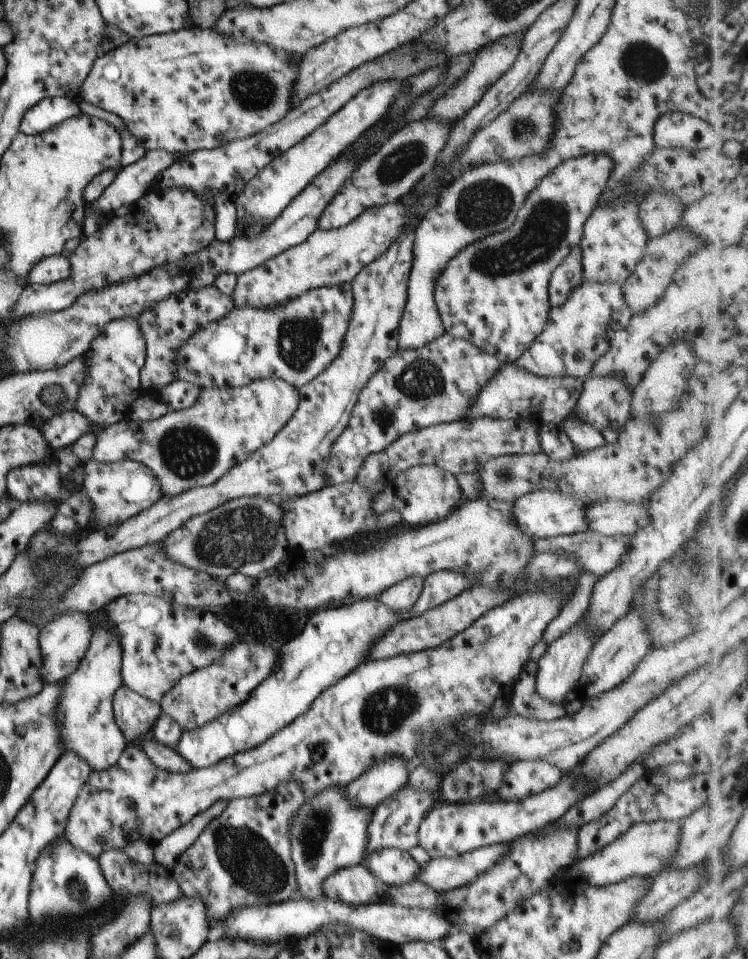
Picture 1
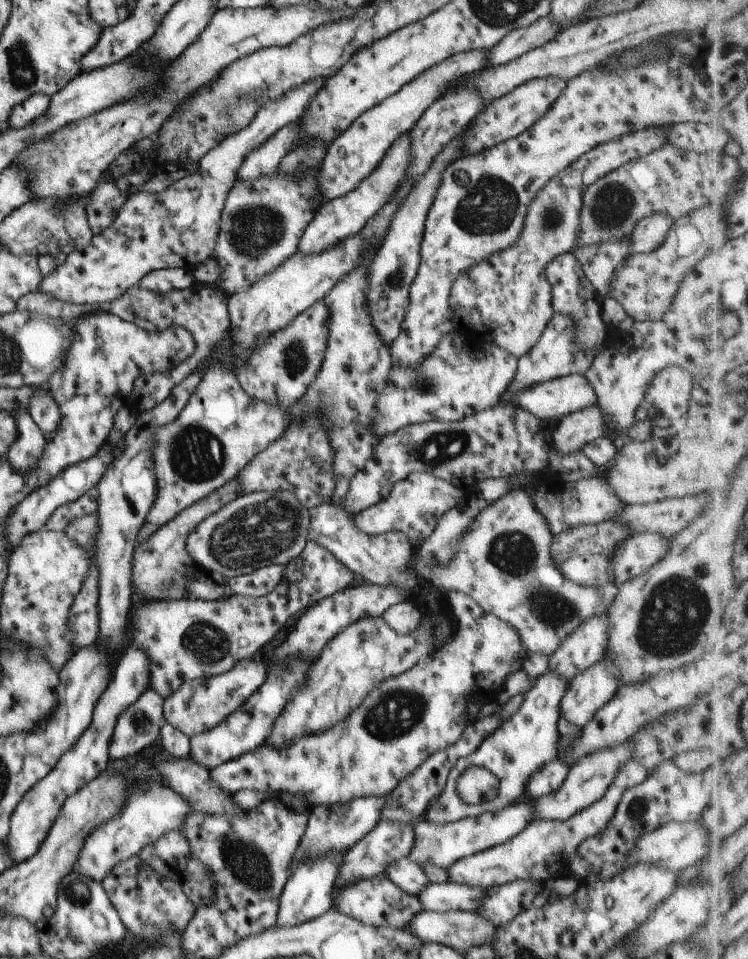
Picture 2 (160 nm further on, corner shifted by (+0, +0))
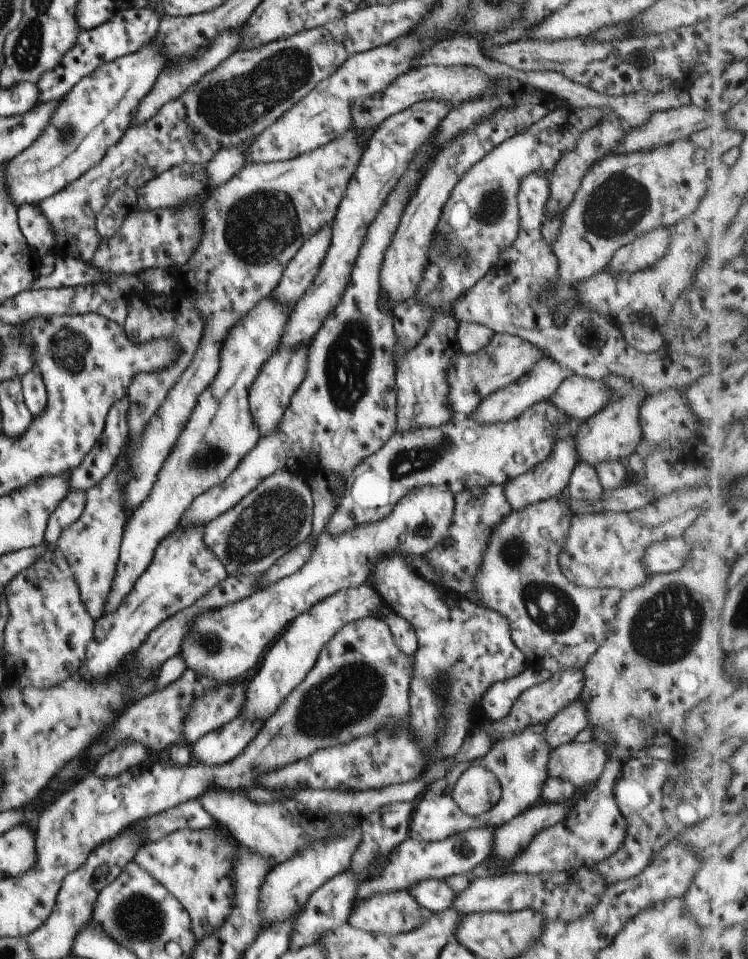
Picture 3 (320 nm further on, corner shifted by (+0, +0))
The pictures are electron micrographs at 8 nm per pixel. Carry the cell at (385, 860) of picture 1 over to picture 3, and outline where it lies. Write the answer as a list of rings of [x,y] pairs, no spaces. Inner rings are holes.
[[[425,879],[410,887],[407,892],[423,908],[432,913],[439,913],[452,906],[454,892],[446,885],[445,881]]]

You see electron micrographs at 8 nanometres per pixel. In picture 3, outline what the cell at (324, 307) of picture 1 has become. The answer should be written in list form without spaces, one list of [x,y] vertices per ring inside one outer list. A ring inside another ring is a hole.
[[[309,344],[302,345],[289,352],[288,349],[277,348],[261,365],[255,380],[249,385],[247,393],[248,407],[254,418],[260,437],[273,432],[280,423],[290,396],[302,382],[306,371],[306,352]]]

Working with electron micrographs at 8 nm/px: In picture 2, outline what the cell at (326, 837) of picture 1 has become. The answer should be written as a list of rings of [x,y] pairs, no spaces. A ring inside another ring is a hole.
[[[343,853],[341,855],[328,854],[329,856],[325,855],[325,858],[319,858],[313,864],[311,864],[311,861],[309,861],[309,864],[303,864],[303,860],[301,860],[301,864],[293,866],[293,872],[287,878],[287,884],[285,884],[278,900],[275,927],[290,928],[290,926],[313,920],[332,908],[332,888]]]

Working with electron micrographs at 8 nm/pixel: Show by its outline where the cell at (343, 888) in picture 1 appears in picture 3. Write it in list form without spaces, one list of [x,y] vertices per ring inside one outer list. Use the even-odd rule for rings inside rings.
[[[394,891],[371,895],[357,902],[346,922],[353,928],[372,935],[389,936],[408,933],[420,927],[431,915],[432,912],[423,908],[407,891]]]

